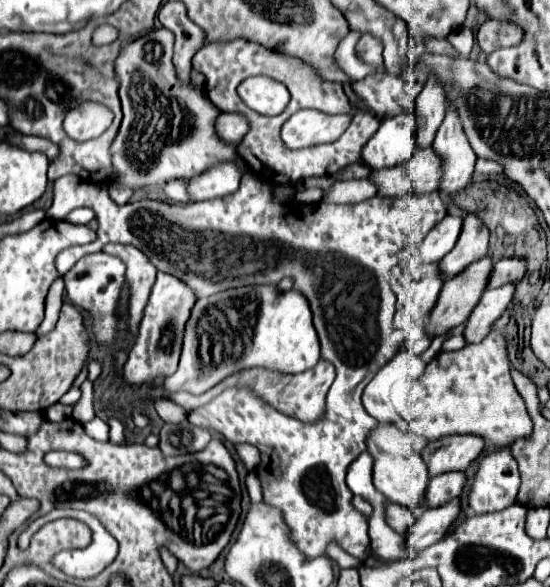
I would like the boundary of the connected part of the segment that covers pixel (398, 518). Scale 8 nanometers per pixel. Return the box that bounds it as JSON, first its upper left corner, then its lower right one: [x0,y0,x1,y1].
[386,503,414,537]

